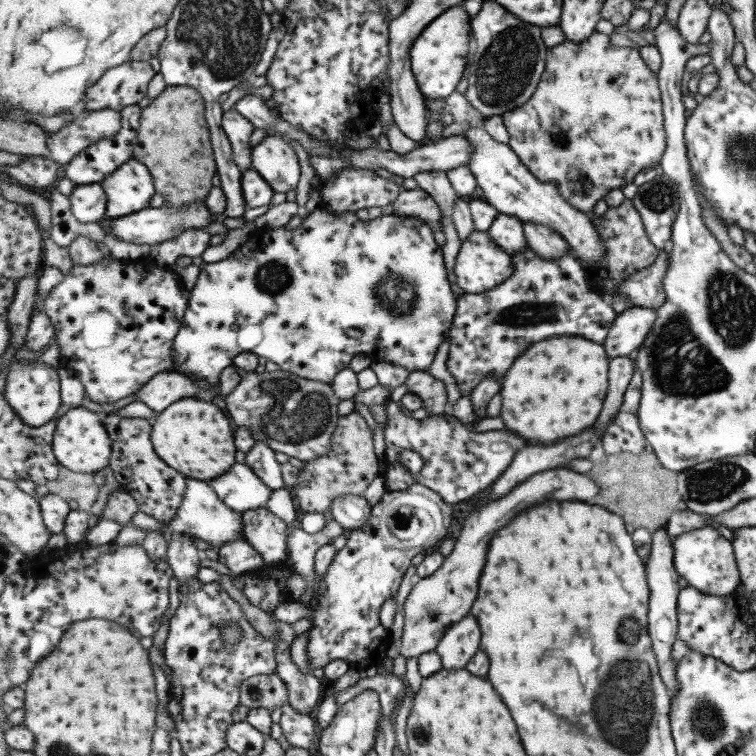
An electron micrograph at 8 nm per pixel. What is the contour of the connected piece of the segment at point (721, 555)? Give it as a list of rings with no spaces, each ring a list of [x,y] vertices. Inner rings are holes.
[[[704,526],[699,530],[685,532],[674,540],[673,546],[675,568],[689,586],[714,595],[729,595],[734,592],[740,581],[737,559],[734,557],[732,542],[723,538],[719,530]]]

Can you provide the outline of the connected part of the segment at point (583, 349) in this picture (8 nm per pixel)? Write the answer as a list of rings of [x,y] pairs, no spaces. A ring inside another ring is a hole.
[[[577,335],[553,337],[531,345],[503,378],[502,412],[505,429],[515,430],[527,440],[551,444],[575,436],[593,426],[609,392],[609,354],[606,347]]]

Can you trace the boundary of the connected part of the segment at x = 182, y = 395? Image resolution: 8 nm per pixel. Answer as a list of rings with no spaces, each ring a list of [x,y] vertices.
[[[171,371],[158,374],[147,385],[144,385],[137,394],[131,394],[131,396],[122,398],[117,402],[99,405],[88,398],[84,398],[79,407],[95,412],[102,422],[109,413],[113,414],[132,402],[142,402],[153,413],[159,414],[159,412],[164,412],[165,408],[169,408],[173,402],[191,398],[191,396],[203,397],[203,395],[203,393],[201,394],[201,387],[187,374]]]

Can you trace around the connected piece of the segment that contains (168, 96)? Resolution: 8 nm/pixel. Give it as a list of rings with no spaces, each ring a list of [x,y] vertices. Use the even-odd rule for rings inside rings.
[[[167,85],[166,89],[151,100],[142,109],[138,140],[134,147],[134,158],[146,164],[151,171],[156,186],[156,192],[165,196],[168,207],[182,209],[187,205],[205,203],[213,187],[213,176],[218,174],[218,163],[214,155],[214,145],[210,126],[206,119],[206,102],[204,96],[188,86]]]

